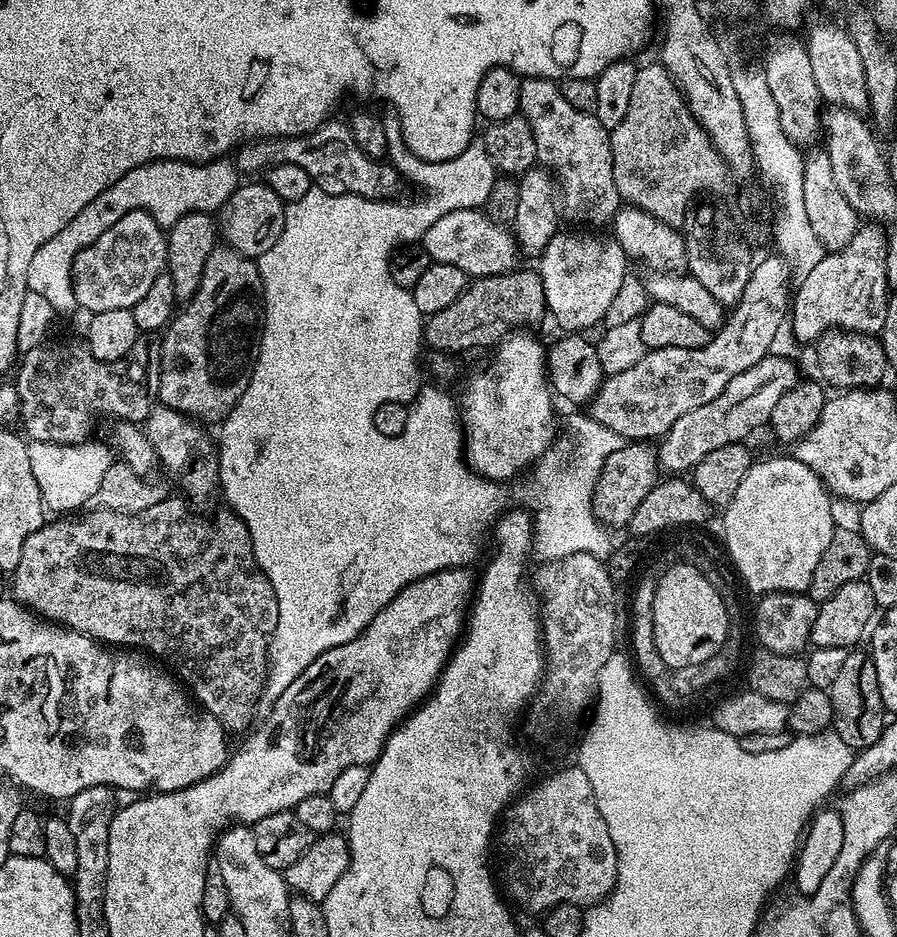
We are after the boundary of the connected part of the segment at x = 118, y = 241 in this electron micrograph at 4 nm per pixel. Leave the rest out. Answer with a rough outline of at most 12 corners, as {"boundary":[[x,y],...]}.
{"boundary":[[149,212],[118,218],[74,258],[88,314],[132,309],[165,275]]}

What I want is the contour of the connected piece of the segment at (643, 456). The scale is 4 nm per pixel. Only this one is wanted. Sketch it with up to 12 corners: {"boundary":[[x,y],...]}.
{"boundary":[[648,442],[614,450],[600,471],[594,514],[624,528],[661,479]]}

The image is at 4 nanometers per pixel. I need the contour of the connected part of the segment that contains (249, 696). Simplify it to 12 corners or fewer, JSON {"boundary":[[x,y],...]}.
{"boundary":[[169,494],[26,538],[10,596],[147,650],[229,733],[278,622],[242,518]]}

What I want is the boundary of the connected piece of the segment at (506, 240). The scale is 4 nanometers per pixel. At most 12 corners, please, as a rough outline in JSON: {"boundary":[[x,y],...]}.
{"boundary":[[479,208],[442,214],[422,241],[470,278],[515,272],[522,253]]}

